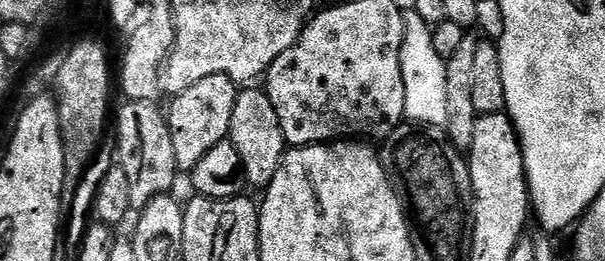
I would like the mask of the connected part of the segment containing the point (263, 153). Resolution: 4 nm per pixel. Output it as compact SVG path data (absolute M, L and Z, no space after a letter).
M250 86L239 91L236 110L232 110L232 126L228 139L240 154L245 183L258 190L266 189L272 178L276 178L276 170L288 151L288 145L284 130L280 126L280 118L261 87Z

